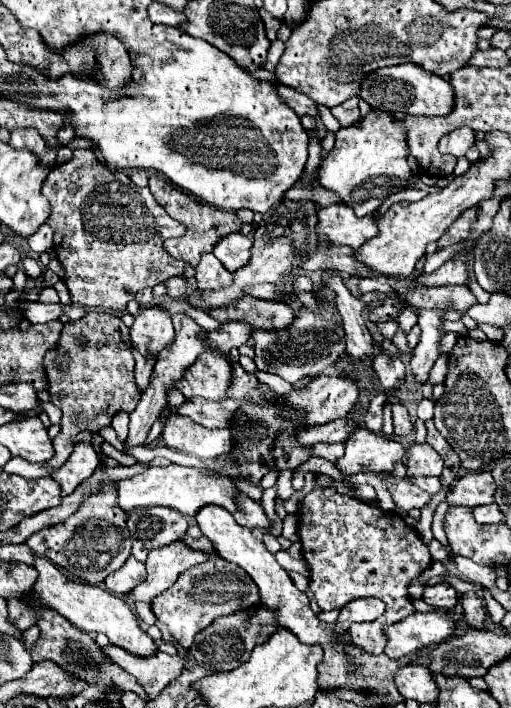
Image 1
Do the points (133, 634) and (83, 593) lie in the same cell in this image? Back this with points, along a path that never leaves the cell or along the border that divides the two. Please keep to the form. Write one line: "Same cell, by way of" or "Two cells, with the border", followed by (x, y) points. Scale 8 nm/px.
Same cell, by way of (109, 614)

